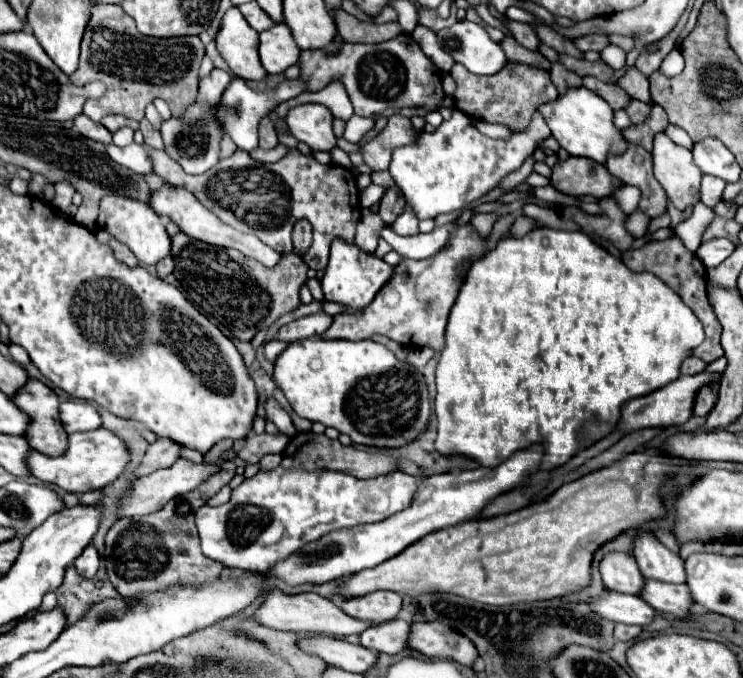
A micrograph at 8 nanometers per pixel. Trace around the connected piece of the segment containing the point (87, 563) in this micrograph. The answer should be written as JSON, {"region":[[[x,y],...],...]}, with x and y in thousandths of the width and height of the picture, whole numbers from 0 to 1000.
{"region":[[[120,802],[114,811],[112,811],[112,817],[101,826],[101,838],[104,838],[104,844],[109,847],[109,850],[114,850],[114,853],[125,853],[128,847],[131,847],[131,841],[133,841],[133,817],[131,817],[131,811]]]}

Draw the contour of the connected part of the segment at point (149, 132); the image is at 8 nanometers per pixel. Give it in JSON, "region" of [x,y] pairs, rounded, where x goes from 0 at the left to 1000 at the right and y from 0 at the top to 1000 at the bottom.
{"region":[[[190,177],[190,189],[187,189],[190,195],[192,195],[192,204],[195,204],[195,212],[201,215],[201,218],[209,218],[209,221],[219,221],[219,206],[217,206],[217,198],[214,198],[214,192],[209,192],[203,183],[201,183],[201,177]]]}

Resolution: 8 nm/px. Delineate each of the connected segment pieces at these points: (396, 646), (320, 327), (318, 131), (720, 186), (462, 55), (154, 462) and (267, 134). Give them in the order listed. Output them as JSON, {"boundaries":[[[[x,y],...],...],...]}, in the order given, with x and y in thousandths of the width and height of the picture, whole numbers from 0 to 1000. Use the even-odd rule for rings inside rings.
{"boundaries":[[[[542,914],[505,920],[483,938],[483,950],[497,959],[505,959],[505,962],[534,965],[548,956],[550,929],[553,929],[553,920],[542,917]]],[[[424,460],[416,466],[408,466],[402,472],[389,475],[386,481],[381,481],[373,490],[373,499],[384,499],[389,504],[400,504],[408,499],[419,499],[419,496],[432,496],[448,475],[448,466],[437,463],[437,460]]],[[[402,153],[402,156],[397,156],[397,159],[392,159],[392,162],[386,165],[384,180],[386,180],[389,195],[392,195],[402,209],[410,209],[421,224],[427,224],[427,221],[443,224],[443,221],[451,218],[451,198],[448,198],[448,189],[445,189],[445,183],[448,183],[448,168],[445,168],[437,156],[432,156],[432,153]]],[[[946,260],[943,265],[943,298],[954,307],[960,307],[970,289],[973,289],[973,280],[976,280],[976,268],[970,263],[962,263],[962,260]]],[[[620,29],[604,41],[591,44],[588,59],[612,91],[623,94],[637,109],[661,112],[682,94],[677,71],[664,62],[645,35]]],[[[214,646],[211,652],[198,658],[198,667],[195,667],[187,690],[179,696],[179,705],[198,702],[214,690],[227,690],[241,676],[241,667],[244,667],[241,655],[230,652],[227,646]]],[[[357,174],[354,183],[349,183],[349,218],[362,221],[362,218],[370,218],[373,212],[376,212],[376,206],[373,206],[373,195],[370,195],[365,177]]]]}

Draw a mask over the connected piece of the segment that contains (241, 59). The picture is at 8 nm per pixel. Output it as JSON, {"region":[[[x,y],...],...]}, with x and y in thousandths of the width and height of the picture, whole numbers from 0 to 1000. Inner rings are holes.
{"region":[[[308,12],[303,18],[289,62],[297,86],[319,115],[354,118],[359,112],[346,80],[349,50],[338,44],[322,12]]]}

